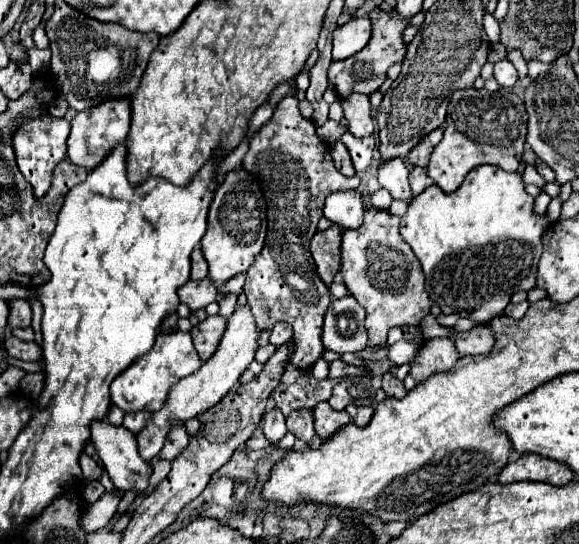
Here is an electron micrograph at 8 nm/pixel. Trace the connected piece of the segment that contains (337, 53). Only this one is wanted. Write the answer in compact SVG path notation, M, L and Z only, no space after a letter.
M353 17L333 31L333 61L347 59L359 53L371 37L369 17Z

